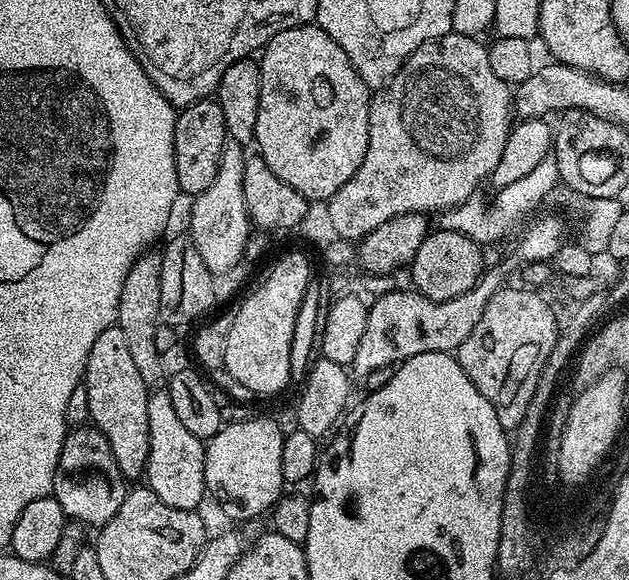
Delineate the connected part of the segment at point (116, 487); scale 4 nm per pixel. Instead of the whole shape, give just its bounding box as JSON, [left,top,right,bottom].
[53,425,128,529]

